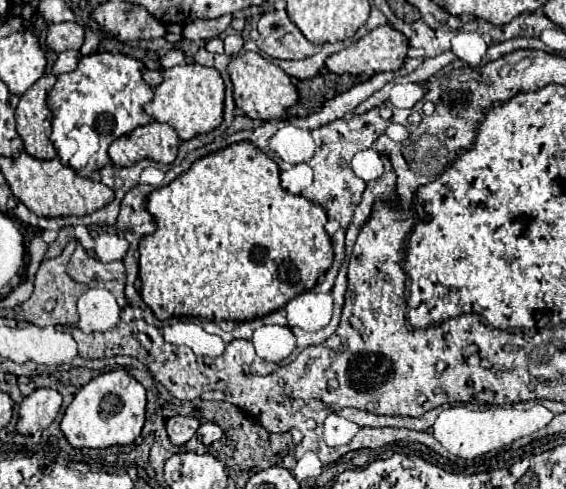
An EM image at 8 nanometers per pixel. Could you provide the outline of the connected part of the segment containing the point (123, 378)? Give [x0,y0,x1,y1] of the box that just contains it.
[60,369,146,449]

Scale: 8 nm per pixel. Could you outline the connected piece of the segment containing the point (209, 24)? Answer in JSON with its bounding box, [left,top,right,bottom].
[182,15,232,41]

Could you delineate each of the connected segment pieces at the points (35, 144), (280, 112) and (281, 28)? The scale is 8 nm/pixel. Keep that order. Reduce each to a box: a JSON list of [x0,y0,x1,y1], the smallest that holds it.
[[16,73,56,159],[228,53,298,121],[256,11,318,59]]

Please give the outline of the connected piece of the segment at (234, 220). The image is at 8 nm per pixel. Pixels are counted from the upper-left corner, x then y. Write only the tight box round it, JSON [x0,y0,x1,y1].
[138,141,334,321]

